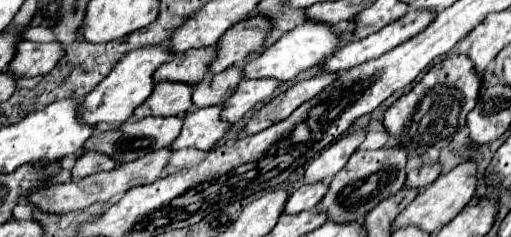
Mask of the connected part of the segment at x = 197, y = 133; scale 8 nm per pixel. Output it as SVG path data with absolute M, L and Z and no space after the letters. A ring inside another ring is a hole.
M220 106L192 108L184 114L184 126L180 136L170 144L170 150L196 148L210 150L230 128L228 122L220 120Z

